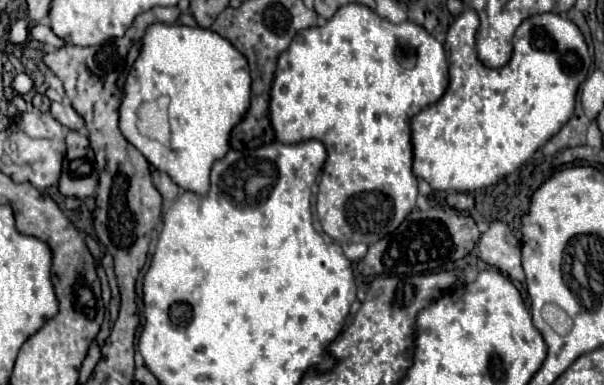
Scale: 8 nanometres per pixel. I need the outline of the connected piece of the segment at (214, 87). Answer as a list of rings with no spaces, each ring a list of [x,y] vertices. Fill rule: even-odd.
[[[155,22],[147,28],[139,56],[127,75],[125,94],[119,106],[119,128],[123,136],[147,158],[147,162],[153,164],[157,170],[169,174],[169,178],[181,190],[205,194],[209,192],[211,166],[217,160],[225,158],[225,154],[229,152],[229,134],[243,120],[249,110],[249,104],[249,64],[245,56],[227,38],[219,36],[209,28]],[[173,88],[181,88],[181,92],[175,94],[181,96],[177,98],[177,106],[173,102]],[[157,90],[171,98],[169,122],[171,136],[175,137],[171,140],[169,148],[165,148],[157,140],[141,136],[135,126],[137,106],[143,98],[159,98]]]

